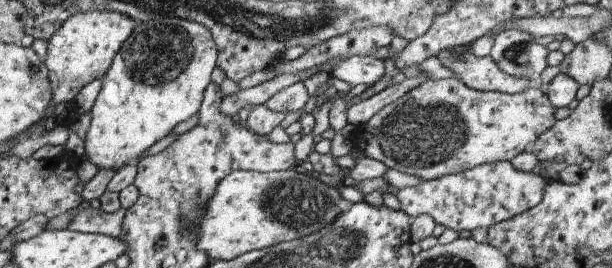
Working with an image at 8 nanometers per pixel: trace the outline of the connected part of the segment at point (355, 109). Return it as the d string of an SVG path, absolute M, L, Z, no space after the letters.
M424 73L418 75L418 77L416 77L416 75L407 77L402 83L394 86L390 85L381 93L370 97L370 99L360 101L360 103L356 105L352 104L347 110L348 124L356 126L368 123L380 109L393 103L396 99L400 99L402 95L418 87L418 85L422 85L422 83L428 81L428 79L432 79L432 77L430 77L430 75L424 75Z

